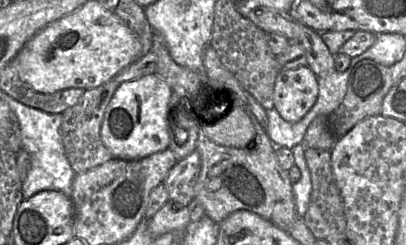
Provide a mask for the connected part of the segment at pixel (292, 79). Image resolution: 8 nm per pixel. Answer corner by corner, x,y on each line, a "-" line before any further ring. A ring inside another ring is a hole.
308,66
280,70
275,79
274,108
287,122
300,121
318,97
318,77

